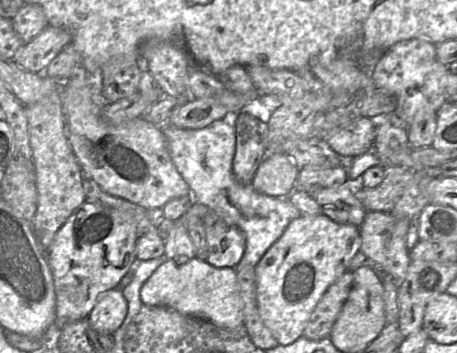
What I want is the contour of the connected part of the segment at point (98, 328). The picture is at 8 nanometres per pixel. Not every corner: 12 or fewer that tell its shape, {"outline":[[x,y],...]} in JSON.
{"outline":[[122,289],[103,294],[87,317],[97,334],[122,325],[128,304]]}

